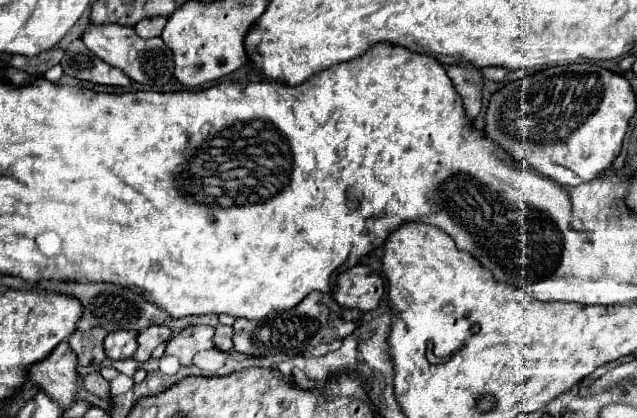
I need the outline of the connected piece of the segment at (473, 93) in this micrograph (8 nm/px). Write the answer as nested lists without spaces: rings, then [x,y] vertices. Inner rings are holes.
[[[450,65],[446,67],[448,77],[456,89],[456,93],[464,101],[464,111],[468,119],[476,119],[482,109],[482,73],[476,67]]]

